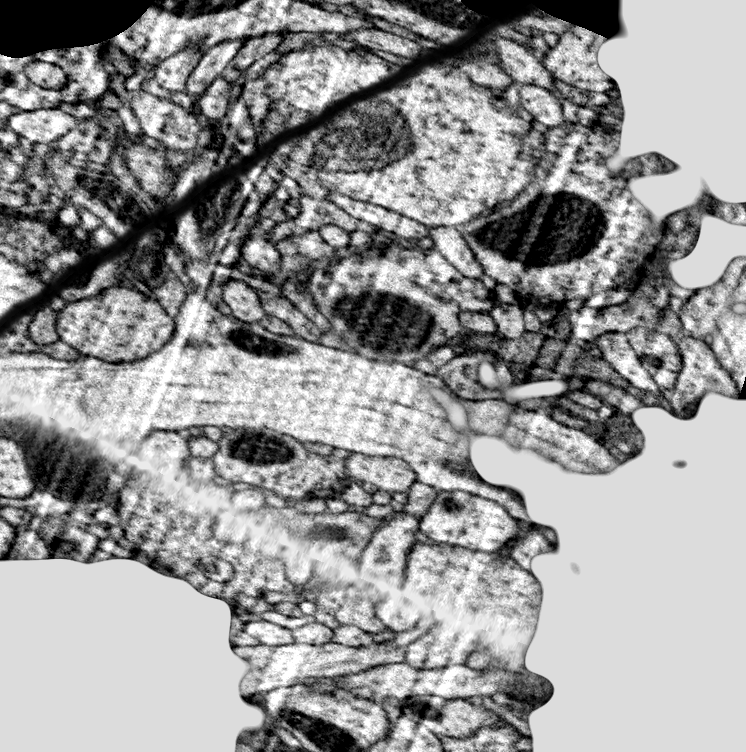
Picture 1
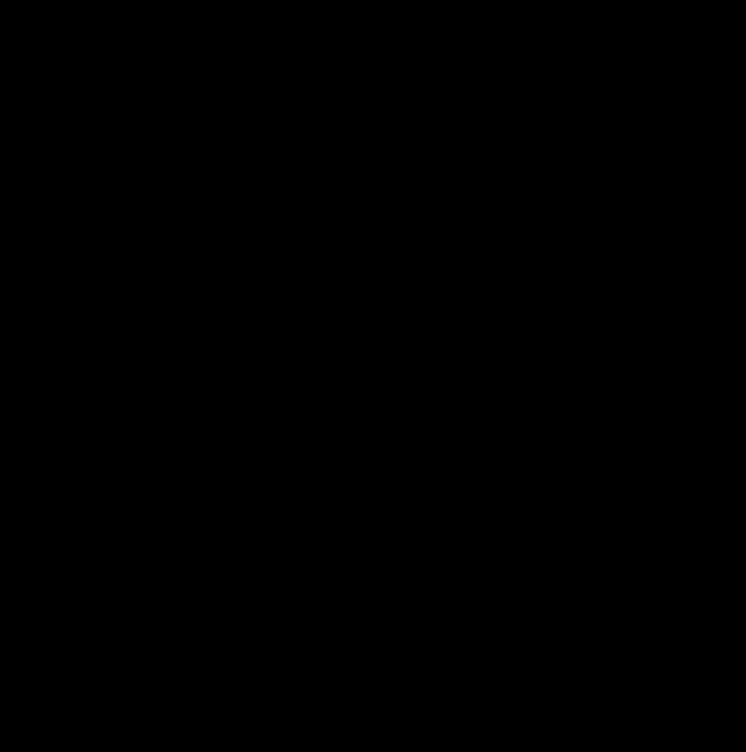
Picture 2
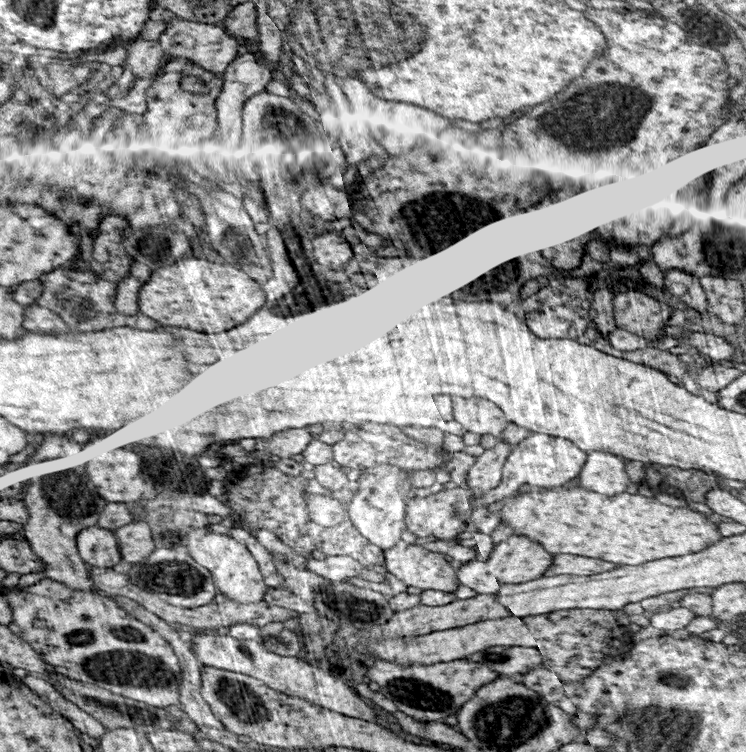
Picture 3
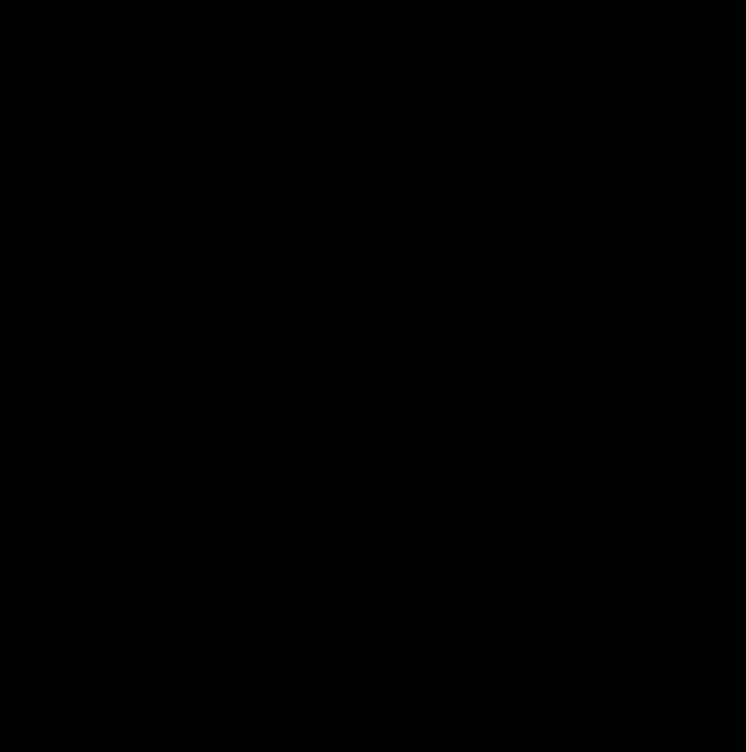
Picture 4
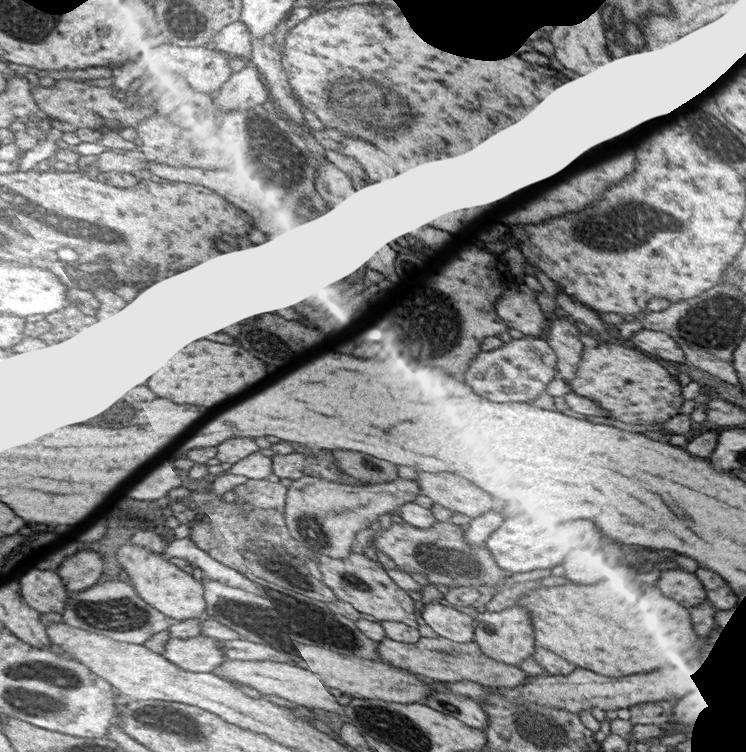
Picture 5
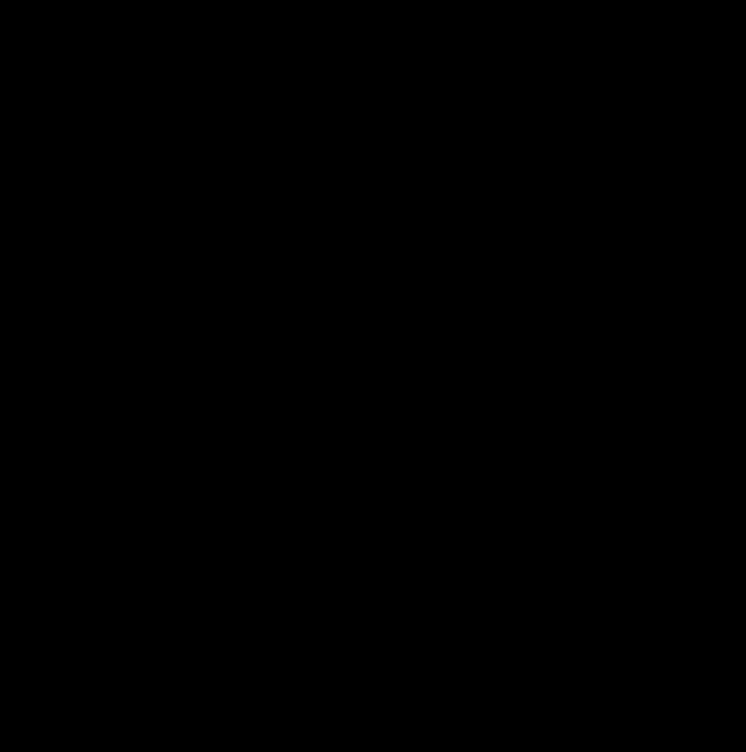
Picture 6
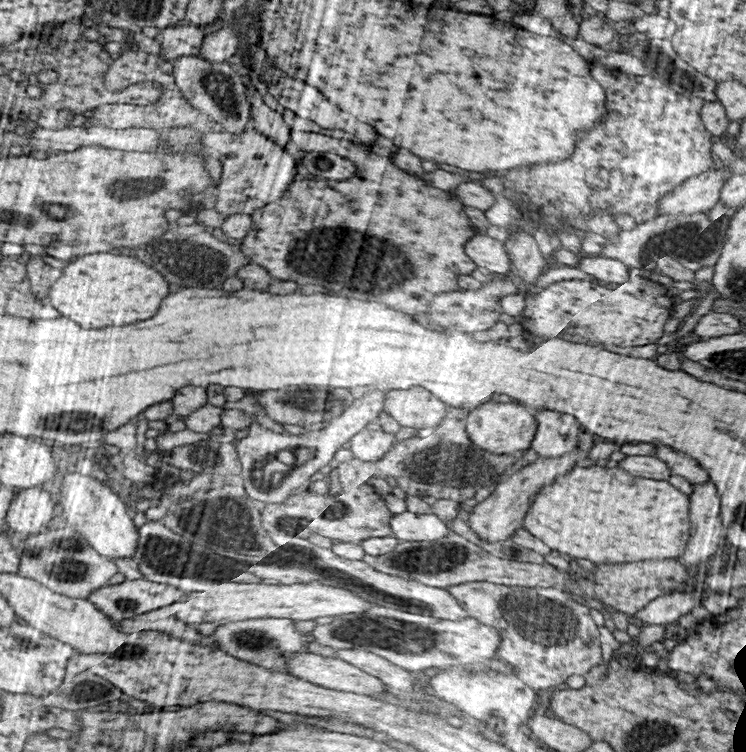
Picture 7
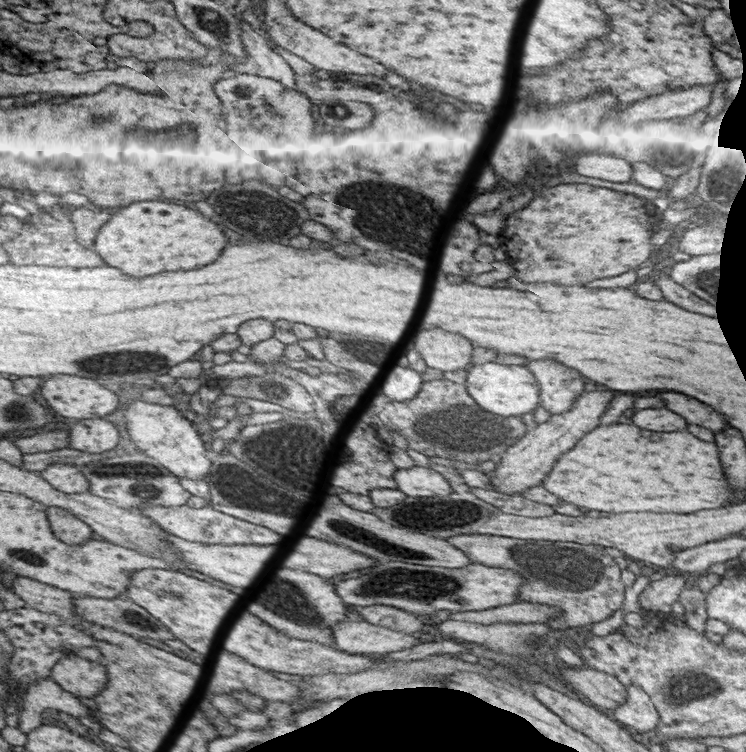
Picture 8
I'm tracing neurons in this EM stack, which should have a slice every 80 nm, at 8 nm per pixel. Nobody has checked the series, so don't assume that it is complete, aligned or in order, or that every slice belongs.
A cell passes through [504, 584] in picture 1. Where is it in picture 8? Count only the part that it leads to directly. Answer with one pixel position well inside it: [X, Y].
[615, 468]

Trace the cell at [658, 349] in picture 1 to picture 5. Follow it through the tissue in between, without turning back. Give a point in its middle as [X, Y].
[716, 367]

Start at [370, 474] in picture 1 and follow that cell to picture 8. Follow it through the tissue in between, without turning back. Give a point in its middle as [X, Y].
[446, 352]

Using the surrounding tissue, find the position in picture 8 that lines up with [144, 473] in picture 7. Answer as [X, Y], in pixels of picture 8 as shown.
[212, 404]

